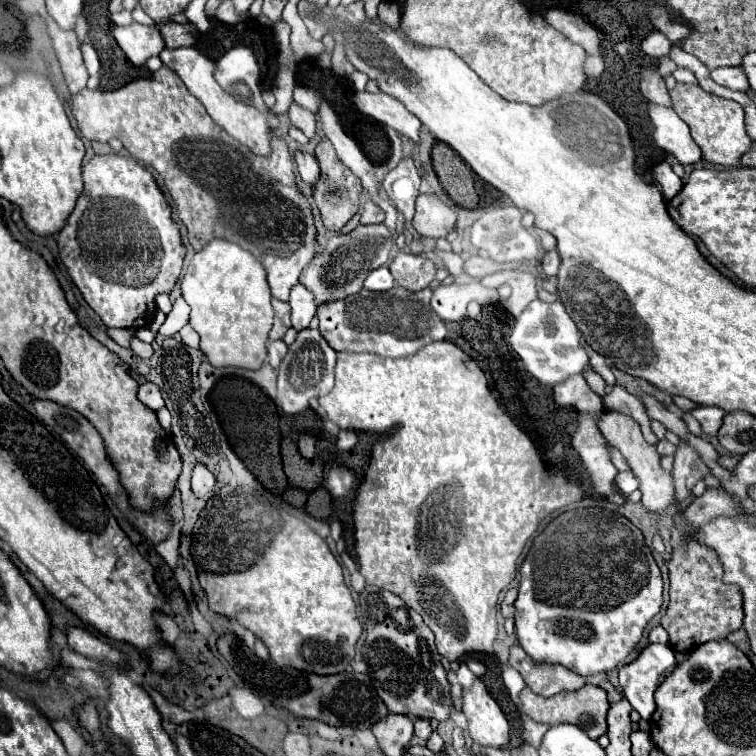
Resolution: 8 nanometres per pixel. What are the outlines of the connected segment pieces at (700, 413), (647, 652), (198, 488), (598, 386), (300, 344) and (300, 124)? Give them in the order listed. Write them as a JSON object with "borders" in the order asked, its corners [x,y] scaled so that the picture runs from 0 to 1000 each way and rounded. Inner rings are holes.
{"borders":[[[[925,537],[914,548],[927,561],[930,571],[939,577],[948,575],[959,550],[959,545],[946,537]]],[[[858,852],[840,876],[819,886],[819,902],[827,923],[848,944],[851,952],[858,952],[866,942],[866,913],[880,892],[893,881],[893,865],[880,852]]],[[[261,614],[258,622],[255,622],[255,632],[253,632],[253,646],[258,651],[261,659],[271,659],[282,651],[284,646],[284,630],[269,616],[269,614]]],[[[776,491],[772,493],[776,507],[782,511],[782,515],[792,519],[791,521],[802,522],[800,517],[800,504],[795,500],[795,497],[784,491]]],[[[403,434],[393,442],[390,452],[382,458],[380,471],[369,484],[366,500],[366,540],[388,550],[409,540],[409,529],[417,524],[430,524],[440,513],[440,484],[443,463],[435,460],[433,450],[425,444],[422,434]]],[[[388,135],[385,143],[382,143],[382,156],[385,156],[388,167],[396,169],[406,183],[414,183],[414,180],[417,180],[417,164],[419,164],[419,156],[417,156],[409,146],[403,146],[403,143],[398,143],[396,138]]]]}

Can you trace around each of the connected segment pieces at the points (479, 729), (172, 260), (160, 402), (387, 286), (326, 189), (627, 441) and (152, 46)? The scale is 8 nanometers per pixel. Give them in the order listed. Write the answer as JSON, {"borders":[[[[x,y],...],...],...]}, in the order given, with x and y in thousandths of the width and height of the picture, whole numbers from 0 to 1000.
{"borders":[[[[631,899],[620,913],[612,913],[612,944],[618,947],[618,955],[620,955],[618,968],[631,987],[665,989],[673,984],[673,955],[671,955],[663,934],[652,926],[652,921],[644,915],[644,910],[636,899]]],[[[155,204],[123,206],[110,220],[110,241],[112,249],[102,265],[102,272],[75,312],[78,339],[97,376],[107,384],[112,399],[128,413],[142,434],[197,431],[208,410],[205,392],[231,381],[245,341],[237,299],[226,288],[224,267],[197,225],[192,225],[181,212]]],[[[192,505],[189,511],[184,511],[184,521],[181,521],[181,524],[184,524],[184,529],[187,529],[192,537],[202,540],[205,545],[213,542],[213,540],[218,540],[218,529],[216,529],[210,513],[208,513],[205,508],[200,508],[200,505]]],[[[504,352],[499,357],[493,357],[485,370],[483,370],[483,381],[485,384],[493,384],[493,386],[509,386],[509,384],[517,384],[520,381],[520,365],[515,360],[512,352]]],[[[427,185],[427,188],[417,196],[417,209],[419,209],[422,220],[425,220],[425,238],[419,241],[419,246],[417,246],[417,251],[414,251],[417,270],[419,270],[419,275],[425,278],[427,296],[430,296],[435,304],[448,307],[448,304],[456,299],[456,294],[472,280],[472,275],[475,275],[475,257],[478,257],[480,246],[478,246],[478,238],[475,238],[467,228],[462,228],[462,225],[454,220],[454,214],[443,206],[440,193],[435,190],[435,185]]],[[[798,545],[798,550],[790,556],[790,563],[795,569],[795,574],[800,577],[800,582],[806,587],[811,587],[813,593],[821,595],[821,601],[827,603],[835,624],[843,630],[845,635],[845,648],[851,653],[848,664],[851,669],[869,680],[872,685],[885,685],[885,680],[880,680],[880,675],[885,669],[893,667],[893,646],[890,646],[890,627],[888,624],[880,624],[874,619],[874,601],[869,598],[869,590],[861,590],[853,585],[851,574],[848,574],[848,566],[845,561],[832,553],[832,550],[824,550],[824,548],[816,548],[816,545]]],[[[171,32],[171,34],[157,34],[149,42],[155,58],[160,66],[168,71],[168,77],[179,87],[189,87],[194,77],[210,74],[213,66],[218,63],[218,56],[208,40],[208,34],[189,34],[189,32]]]]}

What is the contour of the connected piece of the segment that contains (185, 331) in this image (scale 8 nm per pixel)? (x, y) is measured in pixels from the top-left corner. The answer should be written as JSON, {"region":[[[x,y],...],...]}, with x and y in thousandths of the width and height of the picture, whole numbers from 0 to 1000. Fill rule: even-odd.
{"region":[[[247,429],[247,431],[242,431],[239,437],[237,437],[237,444],[239,444],[239,450],[247,455],[247,458],[253,458],[253,460],[263,460],[263,442]]]}

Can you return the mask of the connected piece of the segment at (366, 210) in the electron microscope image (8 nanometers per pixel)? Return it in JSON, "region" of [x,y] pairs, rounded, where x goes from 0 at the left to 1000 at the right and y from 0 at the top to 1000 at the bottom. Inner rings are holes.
{"region":[[[491,265],[483,267],[483,272],[478,278],[478,296],[501,296],[501,294],[507,294],[507,288],[509,288],[509,283],[501,272],[496,272]]]}

